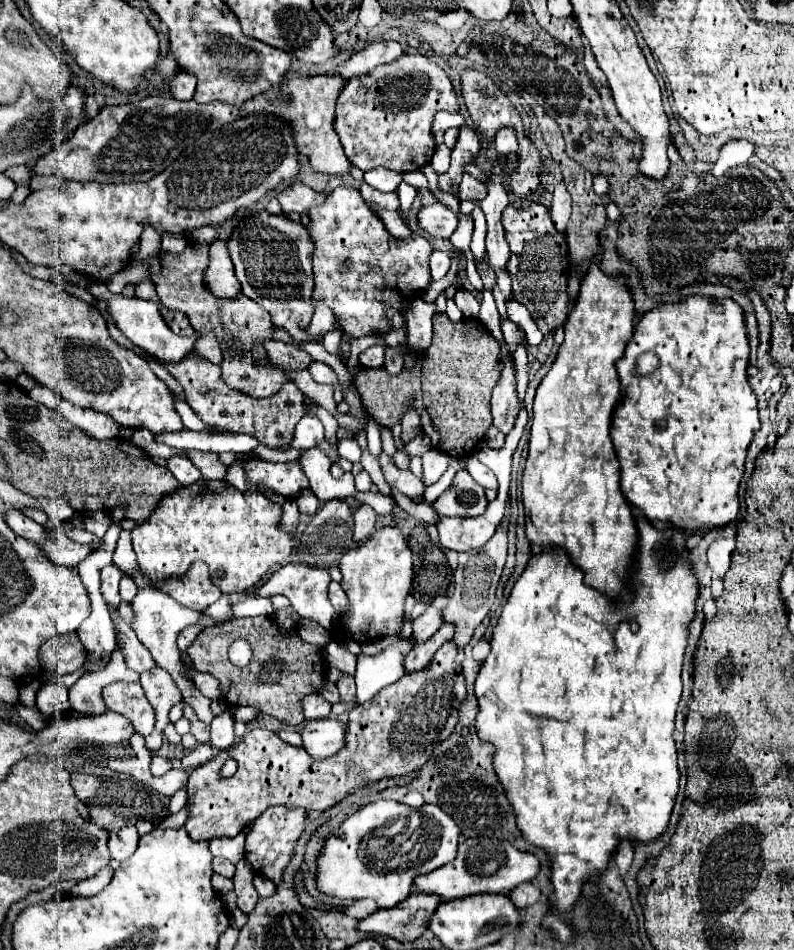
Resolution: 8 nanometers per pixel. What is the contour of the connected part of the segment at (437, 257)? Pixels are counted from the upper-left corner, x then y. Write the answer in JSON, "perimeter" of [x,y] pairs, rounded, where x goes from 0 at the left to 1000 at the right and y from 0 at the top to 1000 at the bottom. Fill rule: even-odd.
{"perimeter":[[[548,263],[543,267],[543,291],[545,295],[555,295],[568,282],[568,269],[563,265],[555,265],[555,263]]]}

